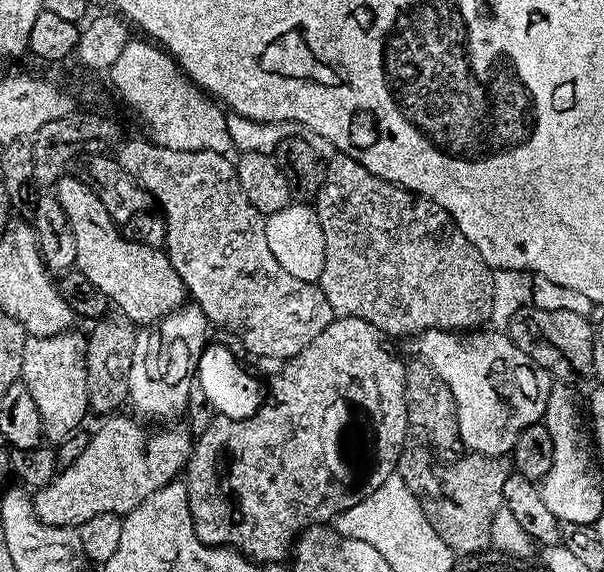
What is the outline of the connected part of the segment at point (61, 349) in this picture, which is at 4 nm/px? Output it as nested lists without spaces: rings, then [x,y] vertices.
[[[61,331],[52,337],[29,336],[22,347],[22,367],[20,368],[20,380],[26,385],[33,396],[35,406],[38,407],[38,414],[41,416],[43,425],[43,436],[52,443],[60,443],[81,428],[84,413],[89,412],[88,388],[86,387],[86,367],[84,366],[84,342],[85,338],[80,337],[73,331]]]

